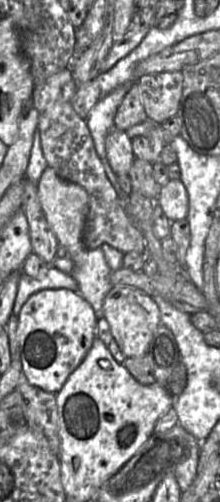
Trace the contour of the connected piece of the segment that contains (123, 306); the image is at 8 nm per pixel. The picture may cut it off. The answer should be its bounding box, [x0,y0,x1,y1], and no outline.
[102,285,161,359]

